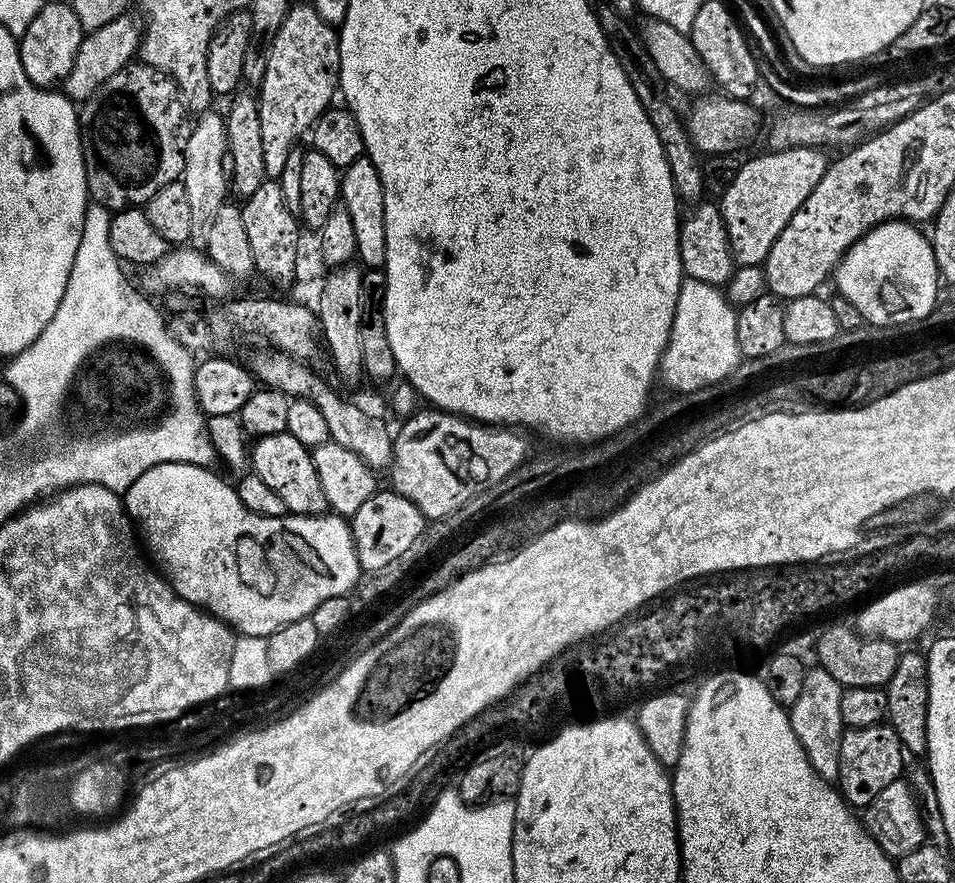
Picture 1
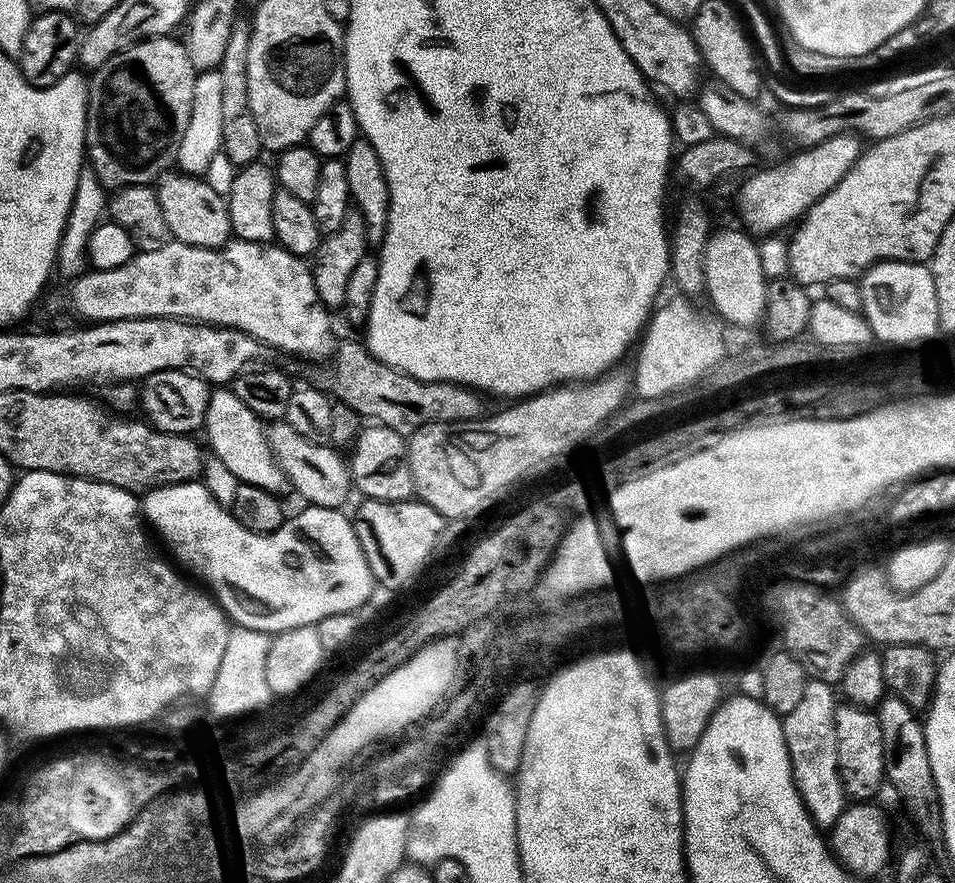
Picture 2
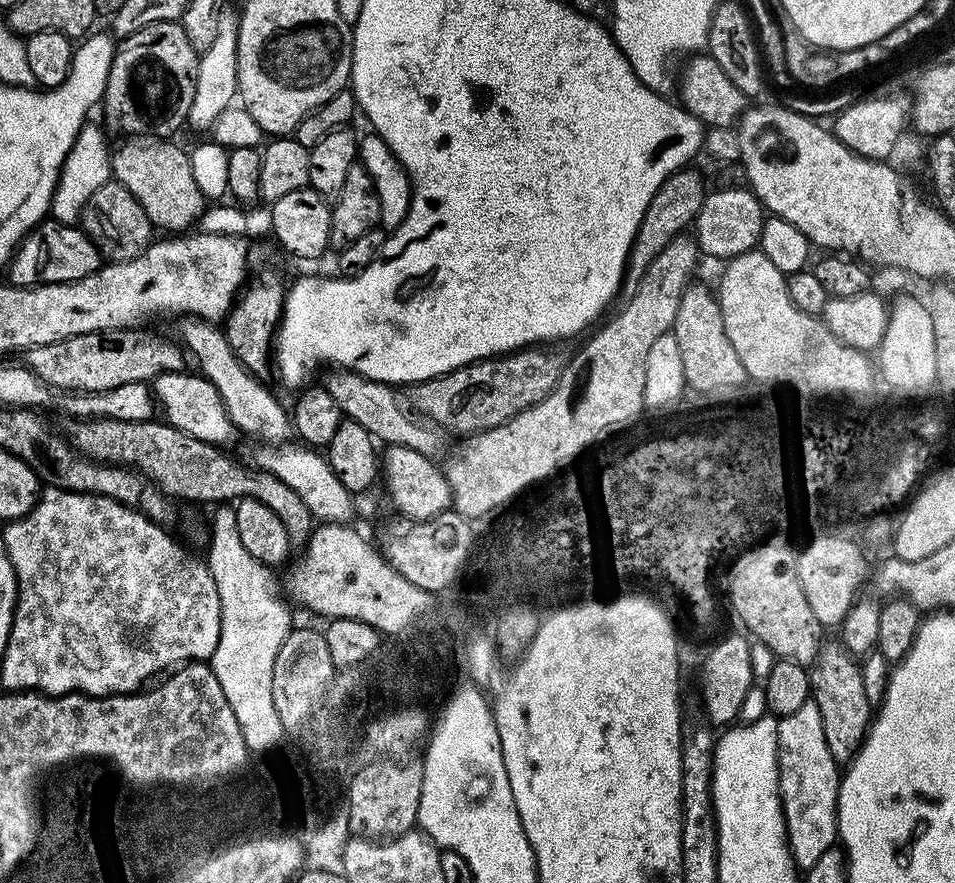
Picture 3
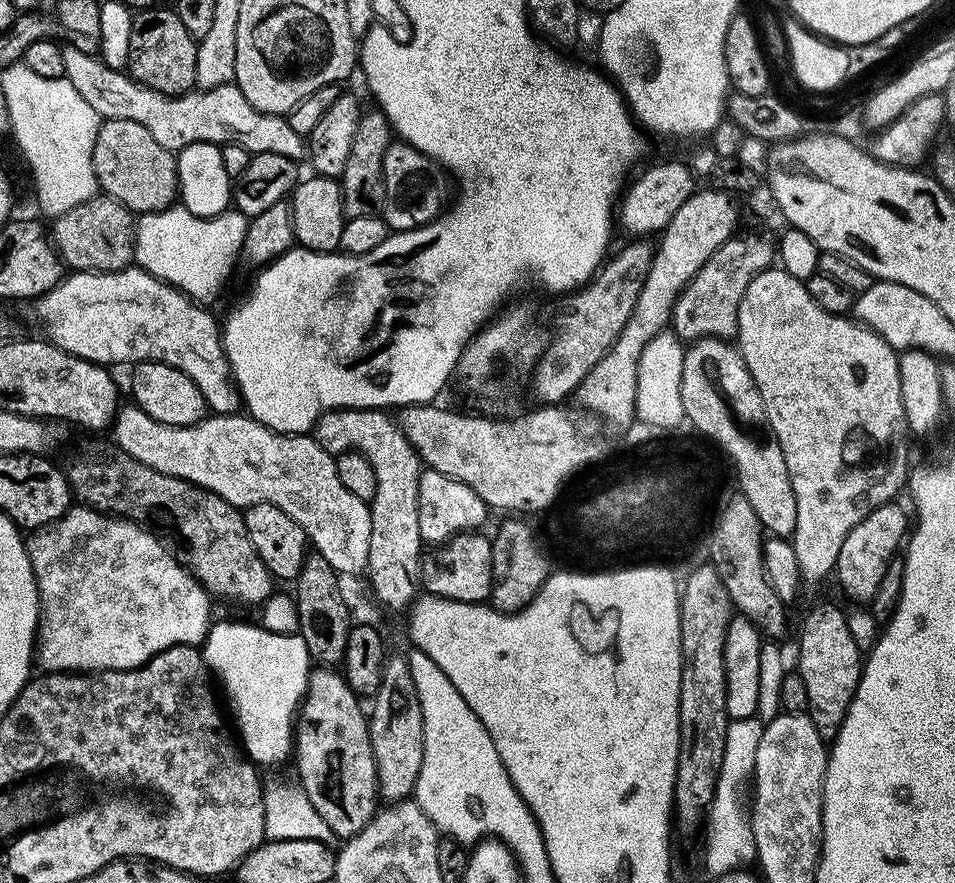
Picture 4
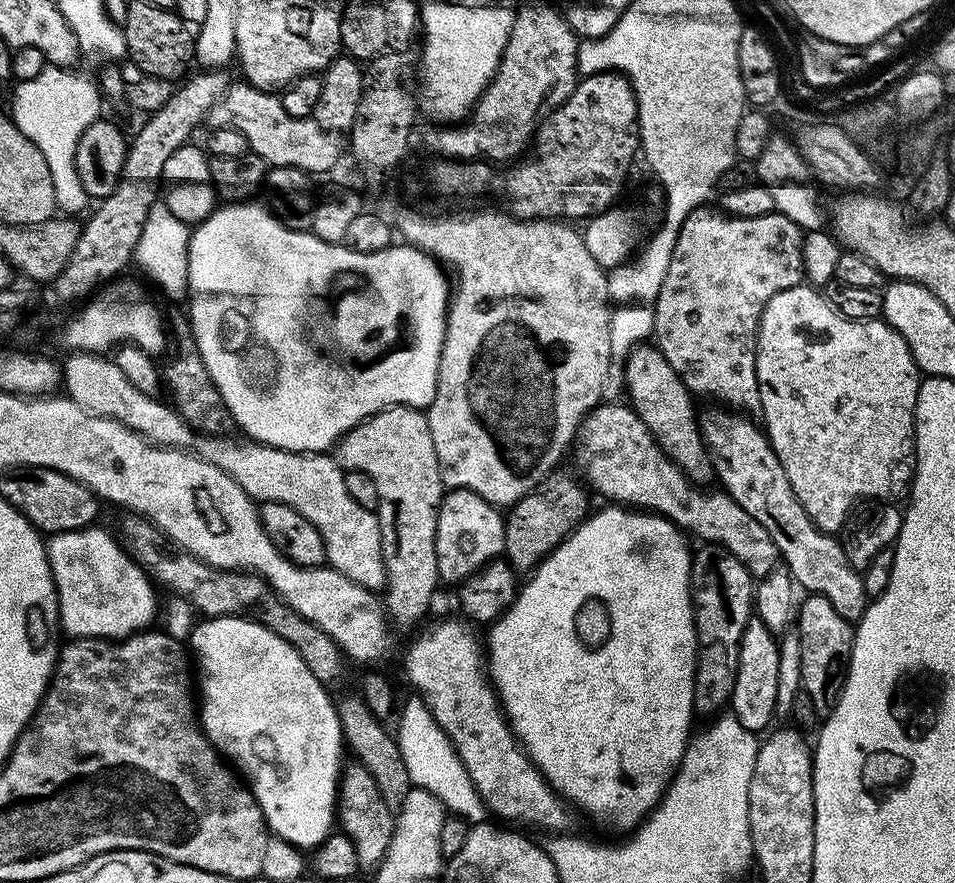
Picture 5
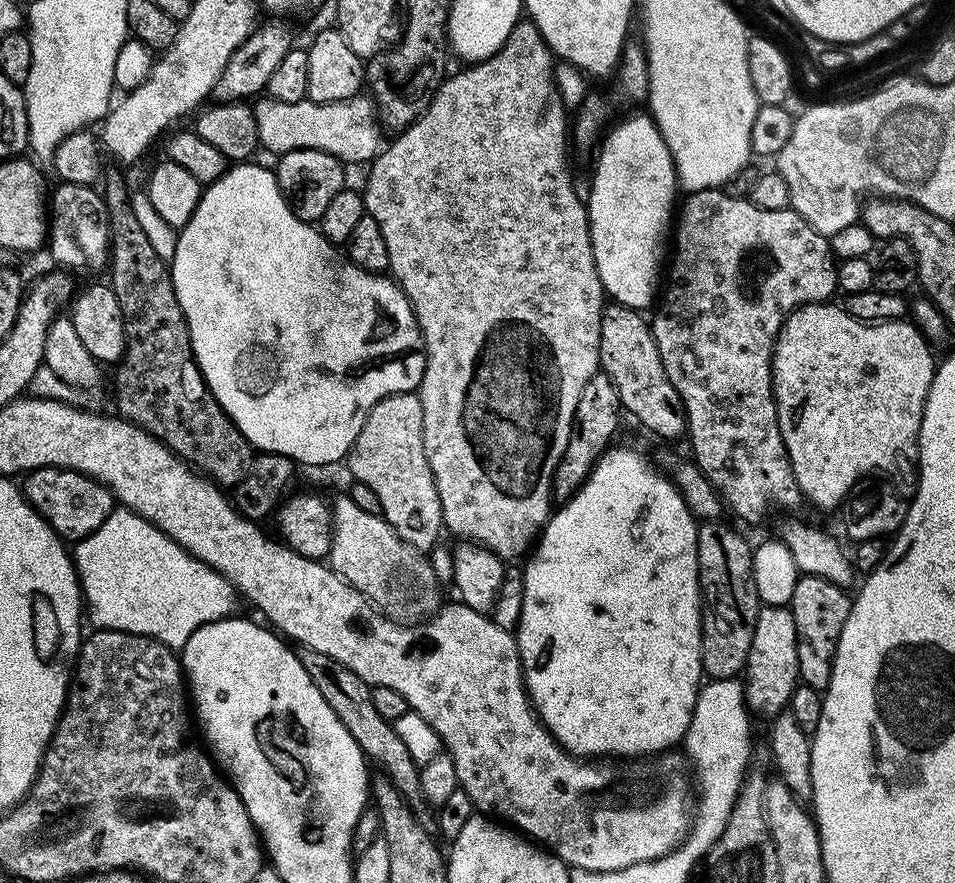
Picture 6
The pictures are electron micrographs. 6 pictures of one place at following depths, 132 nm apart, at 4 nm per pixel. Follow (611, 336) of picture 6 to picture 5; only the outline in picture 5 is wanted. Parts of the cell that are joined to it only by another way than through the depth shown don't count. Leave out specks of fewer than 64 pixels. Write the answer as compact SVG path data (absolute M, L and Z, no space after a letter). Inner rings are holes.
M645 342L637 344L631 352L628 353L622 364L624 370L624 388L626 389L627 399L630 406L638 414L638 418L642 418L642 422L646 426L646 430L650 430L650 434L656 439L656 444L667 456L672 459L672 463L676 464L684 471L684 475L697 486L708 486L713 483L714 473L712 470L712 455L708 452L708 445L704 443L704 435L700 433L700 422L698 419L698 411L692 405L694 401L693 393L680 381L680 376L674 374L674 370L670 366L670 362L666 362L666 358L660 352L660 349L651 343Z

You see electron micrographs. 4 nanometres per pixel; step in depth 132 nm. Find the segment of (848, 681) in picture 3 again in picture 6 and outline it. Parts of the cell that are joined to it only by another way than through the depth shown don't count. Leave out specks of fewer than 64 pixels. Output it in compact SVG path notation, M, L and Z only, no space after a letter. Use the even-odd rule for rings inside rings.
M801 575L794 586L790 603L794 614L794 626L798 630L798 670L802 683L811 688L827 689L838 642L842 638L842 626L850 618L853 597L845 589L827 581L824 577Z

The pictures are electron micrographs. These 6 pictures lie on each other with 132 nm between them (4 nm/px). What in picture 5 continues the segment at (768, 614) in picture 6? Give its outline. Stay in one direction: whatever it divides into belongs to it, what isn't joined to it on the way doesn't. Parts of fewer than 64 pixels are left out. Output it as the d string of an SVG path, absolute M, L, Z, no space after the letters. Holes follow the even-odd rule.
M753 618L746 622L746 630L742 630L742 642L738 650L738 674L734 678L734 690L730 701L730 712L746 726L746 730L757 734L771 722L772 716L777 715L776 699L778 698L778 658L780 657L780 645L777 637L772 634L766 624L760 619Z

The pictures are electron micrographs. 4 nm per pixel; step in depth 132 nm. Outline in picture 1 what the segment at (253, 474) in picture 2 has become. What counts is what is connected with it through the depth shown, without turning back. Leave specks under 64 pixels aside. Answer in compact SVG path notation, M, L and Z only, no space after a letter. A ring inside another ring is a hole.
M288 432L259 437L250 448L250 468L266 482L266 486L270 486L270 490L274 490L274 494L278 494L278 498L282 498L282 502L286 502L291 515L322 516L329 511L311 451Z

